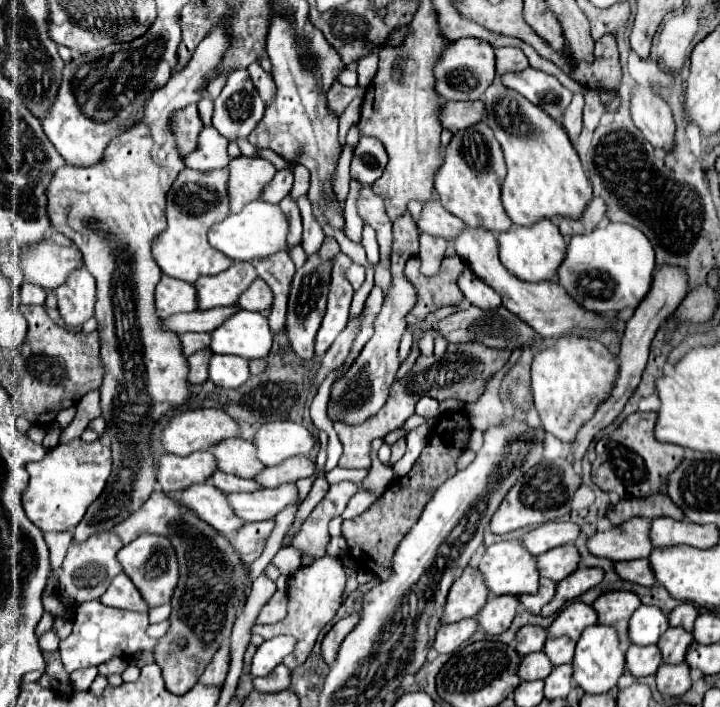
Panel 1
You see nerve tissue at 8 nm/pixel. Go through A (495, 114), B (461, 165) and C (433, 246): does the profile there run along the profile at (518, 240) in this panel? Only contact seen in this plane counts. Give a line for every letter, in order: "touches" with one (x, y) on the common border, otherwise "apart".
A: touches (534, 223)
B: touches (505, 230)
C: apart

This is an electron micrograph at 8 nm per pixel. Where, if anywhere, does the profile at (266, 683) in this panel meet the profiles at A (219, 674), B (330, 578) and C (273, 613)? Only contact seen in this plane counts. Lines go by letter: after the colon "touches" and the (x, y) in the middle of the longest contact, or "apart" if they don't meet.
A: apart
B: touches (286, 666)
C: apart

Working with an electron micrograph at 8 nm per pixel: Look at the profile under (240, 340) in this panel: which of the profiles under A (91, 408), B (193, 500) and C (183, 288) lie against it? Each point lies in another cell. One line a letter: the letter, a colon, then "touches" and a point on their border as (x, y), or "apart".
A: apart
B: apart
C: apart

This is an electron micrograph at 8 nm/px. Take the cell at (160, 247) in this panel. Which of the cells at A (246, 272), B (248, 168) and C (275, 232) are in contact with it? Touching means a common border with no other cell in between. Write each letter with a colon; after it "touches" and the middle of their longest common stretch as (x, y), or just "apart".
A: touches (215, 274)
B: touches (227, 189)
C: touches (212, 245)

